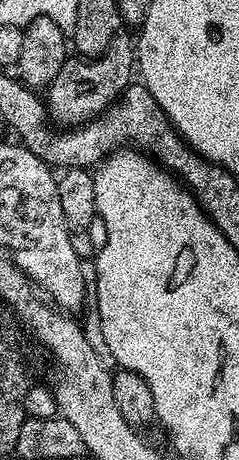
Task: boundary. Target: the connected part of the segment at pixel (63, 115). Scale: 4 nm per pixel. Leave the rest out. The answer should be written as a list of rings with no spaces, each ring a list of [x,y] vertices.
[[[126,33],[116,35],[107,51],[95,59],[71,57],[45,88],[45,106],[52,124],[63,129],[80,127],[110,107],[133,82],[137,71],[137,43]]]

